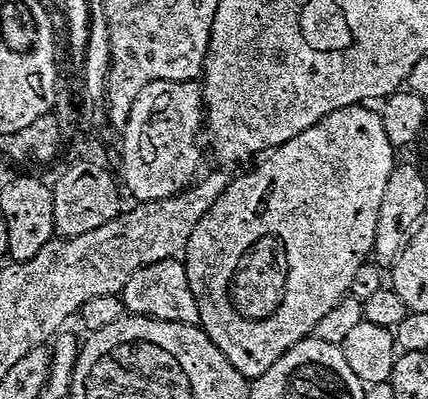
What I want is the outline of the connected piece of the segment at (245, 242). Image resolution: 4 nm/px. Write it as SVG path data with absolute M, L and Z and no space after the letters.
M370 108L338 109L298 137L272 148L253 171L229 182L202 221L194 225L184 246L182 262L198 301L199 326L249 381L266 373L282 353L315 332L318 321L349 294L354 273L373 254L378 205L382 205L386 177L398 156L386 135L381 112Z

